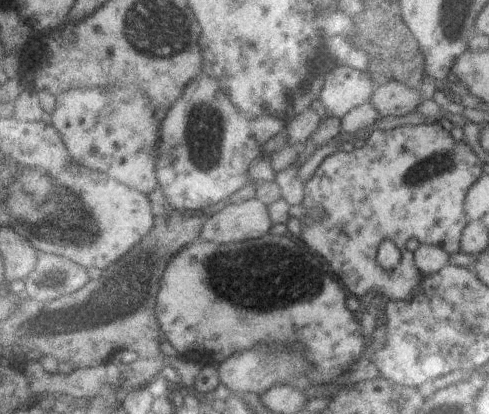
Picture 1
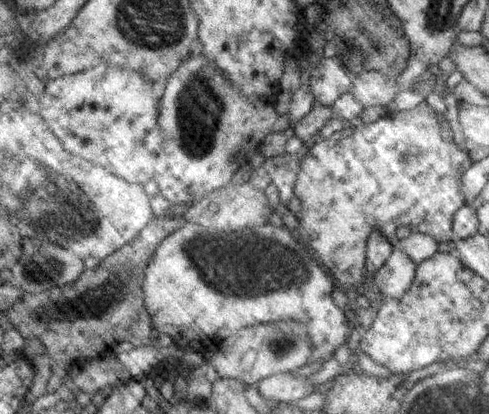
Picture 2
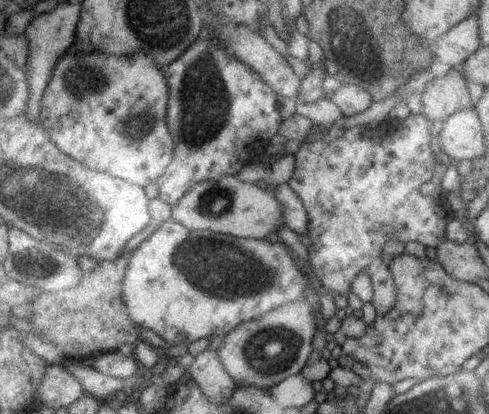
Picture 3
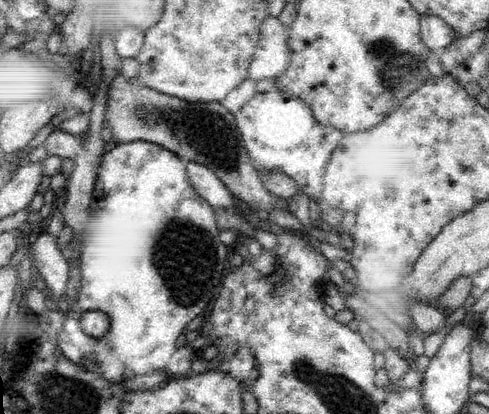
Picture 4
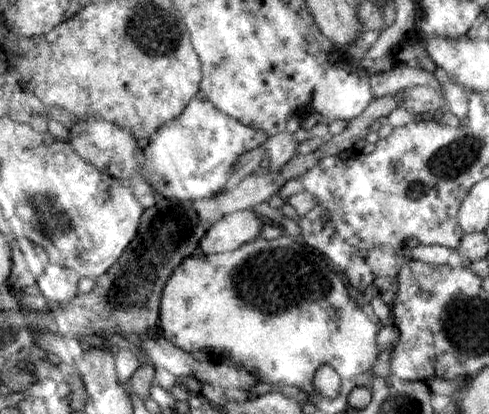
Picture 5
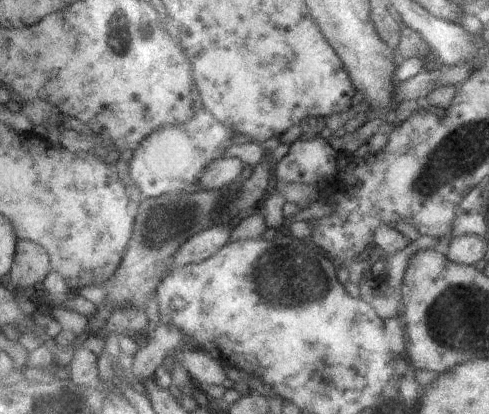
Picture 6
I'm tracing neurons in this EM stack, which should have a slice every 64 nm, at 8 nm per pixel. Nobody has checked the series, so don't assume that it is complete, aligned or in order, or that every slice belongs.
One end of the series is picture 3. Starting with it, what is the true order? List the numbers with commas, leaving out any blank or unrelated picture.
3, 2, 1, 5, 4, 6

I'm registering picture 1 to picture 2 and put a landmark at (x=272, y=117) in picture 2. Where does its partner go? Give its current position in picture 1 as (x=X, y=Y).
(x=282, y=128)

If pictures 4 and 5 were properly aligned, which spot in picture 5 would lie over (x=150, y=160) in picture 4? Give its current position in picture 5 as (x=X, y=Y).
(x=180, y=291)

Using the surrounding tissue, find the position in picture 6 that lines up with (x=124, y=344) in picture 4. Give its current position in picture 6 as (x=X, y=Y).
(x=350, y=356)

